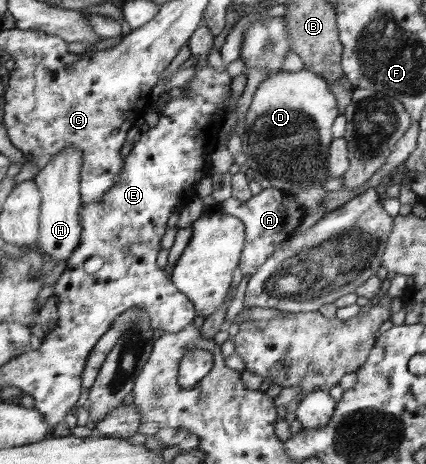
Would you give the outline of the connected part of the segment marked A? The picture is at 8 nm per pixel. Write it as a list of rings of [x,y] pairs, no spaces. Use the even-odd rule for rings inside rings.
[[[266,188],[251,199],[241,203],[231,196],[219,203],[219,211],[240,218],[246,227],[246,245],[242,251],[239,272],[243,276],[253,276],[289,236],[296,233],[305,217],[305,208],[297,202],[294,194],[277,189]]]

